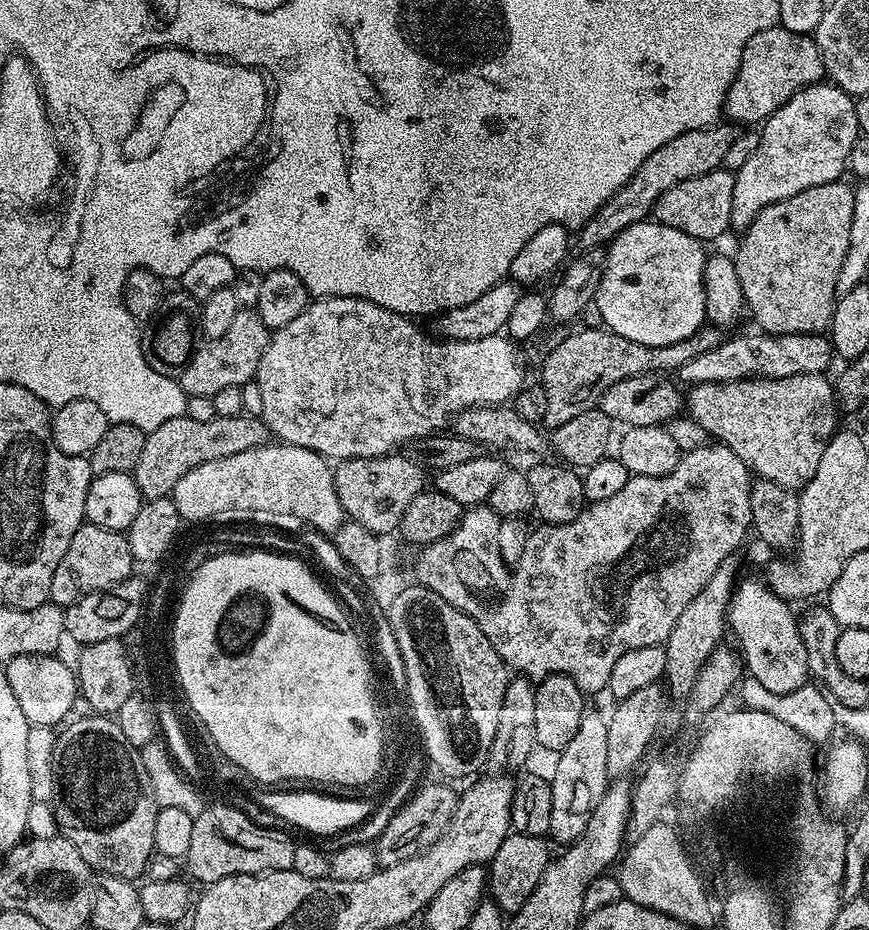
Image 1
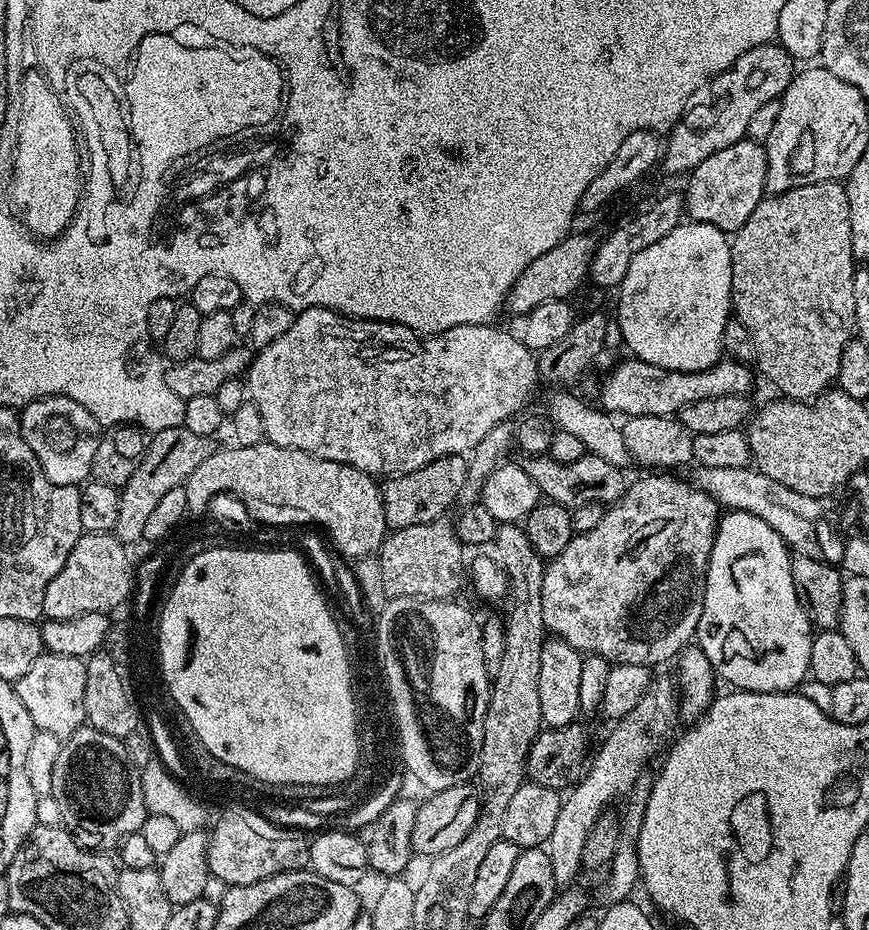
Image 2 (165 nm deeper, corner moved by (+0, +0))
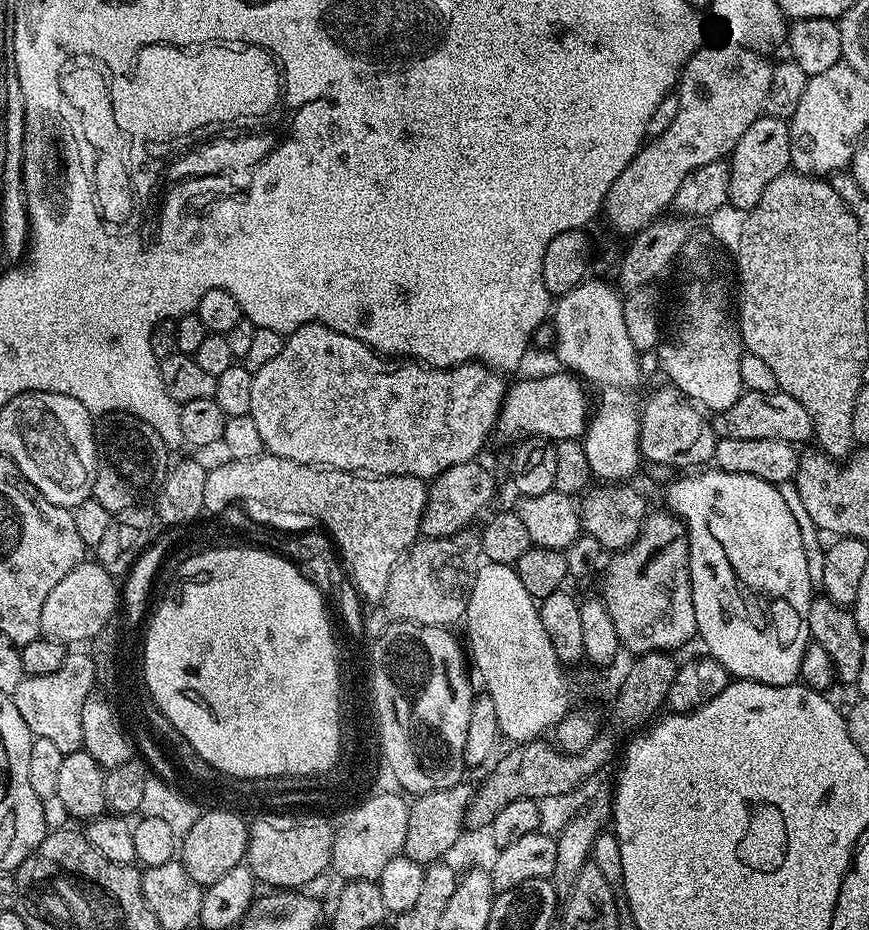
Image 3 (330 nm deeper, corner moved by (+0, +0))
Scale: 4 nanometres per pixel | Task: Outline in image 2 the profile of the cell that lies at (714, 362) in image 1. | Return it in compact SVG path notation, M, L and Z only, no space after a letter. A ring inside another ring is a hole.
M722 358L706 370L679 372L654 366L645 360L627 359L605 378L604 385L600 388L599 407L609 414L619 414L624 418L676 416L686 406L690 406L690 402L702 402L705 398L722 398L722 394L742 396L751 393L753 369L739 360Z

